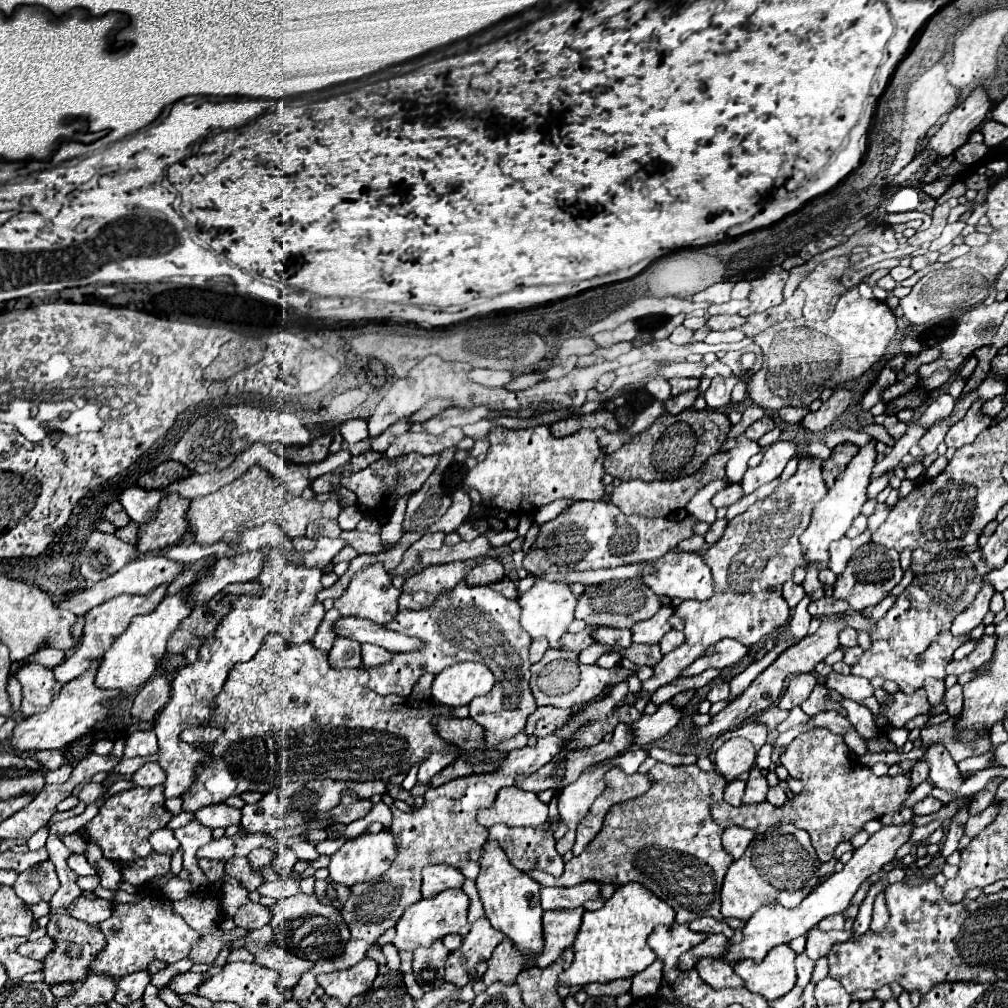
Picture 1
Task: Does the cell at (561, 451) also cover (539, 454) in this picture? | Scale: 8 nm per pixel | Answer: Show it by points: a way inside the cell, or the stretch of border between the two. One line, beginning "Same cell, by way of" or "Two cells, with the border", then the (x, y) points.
Same cell, by way of (548, 443)

